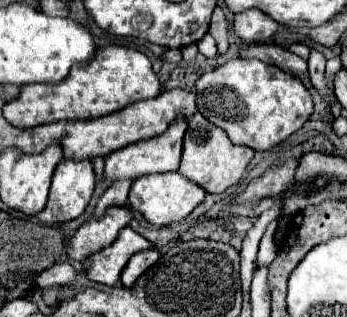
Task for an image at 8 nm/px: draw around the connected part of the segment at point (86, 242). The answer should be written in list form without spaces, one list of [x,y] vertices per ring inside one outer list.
[[[126,206],[106,210],[104,218],[100,218],[100,220],[90,218],[72,236],[70,248],[68,248],[68,256],[72,260],[76,260],[76,262],[82,262],[86,256],[100,252],[102,248],[110,246],[116,240],[118,232],[122,228],[126,228],[132,222],[132,218],[134,218],[134,214]]]

